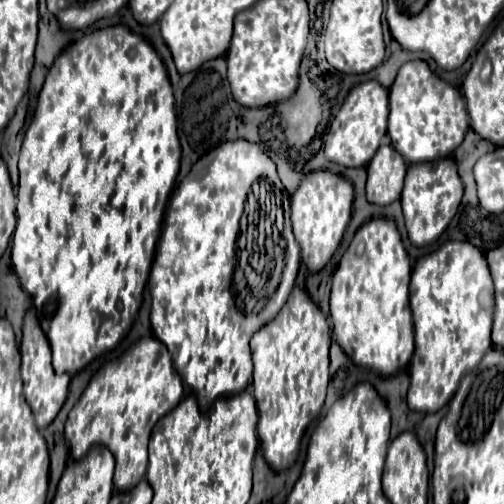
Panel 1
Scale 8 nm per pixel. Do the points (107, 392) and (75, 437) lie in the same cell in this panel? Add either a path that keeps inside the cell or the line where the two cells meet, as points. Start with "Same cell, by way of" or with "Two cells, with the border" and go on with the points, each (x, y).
Same cell, by way of (77, 433)

